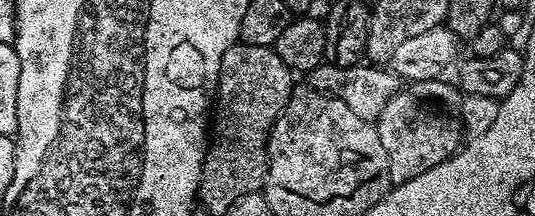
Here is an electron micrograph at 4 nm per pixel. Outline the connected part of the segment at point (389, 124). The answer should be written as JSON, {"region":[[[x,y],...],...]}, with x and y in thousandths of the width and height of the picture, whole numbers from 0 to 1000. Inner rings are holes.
{"region":[[[832,361],[813,370],[774,370],[768,380],[768,426],[757,435],[757,403],[750,398],[729,440],[723,491],[708,528],[701,560],[701,588],[708,620],[708,657],[716,657],[716,685],[727,685],[723,708],[723,787],[727,792],[727,847],[740,861],[753,843],[768,843],[768,824],[783,824],[806,769],[821,769],[821,731],[832,722],[839,694],[858,694],[865,667],[865,602],[850,602],[850,583],[839,583],[839,537],[862,546],[864,421],[852,384],[837,389]],[[764,435],[809,435],[806,463],[817,463],[821,481],[843,491],[836,519],[828,509],[802,509],[794,481],[787,481],[787,454],[764,444]]]}

